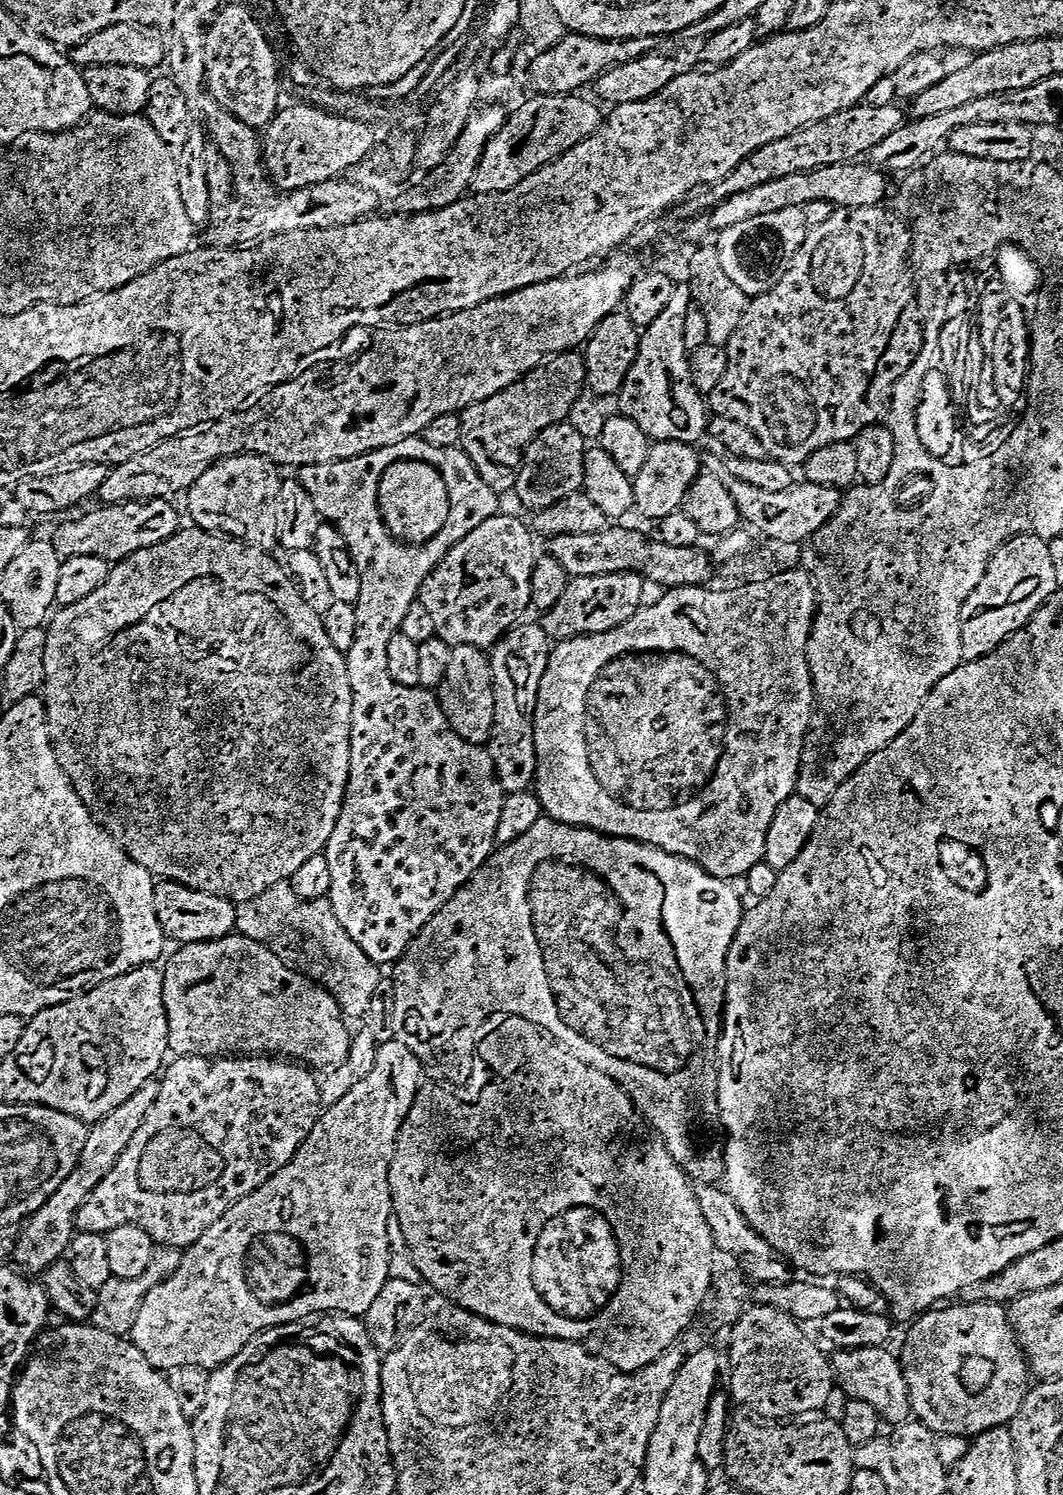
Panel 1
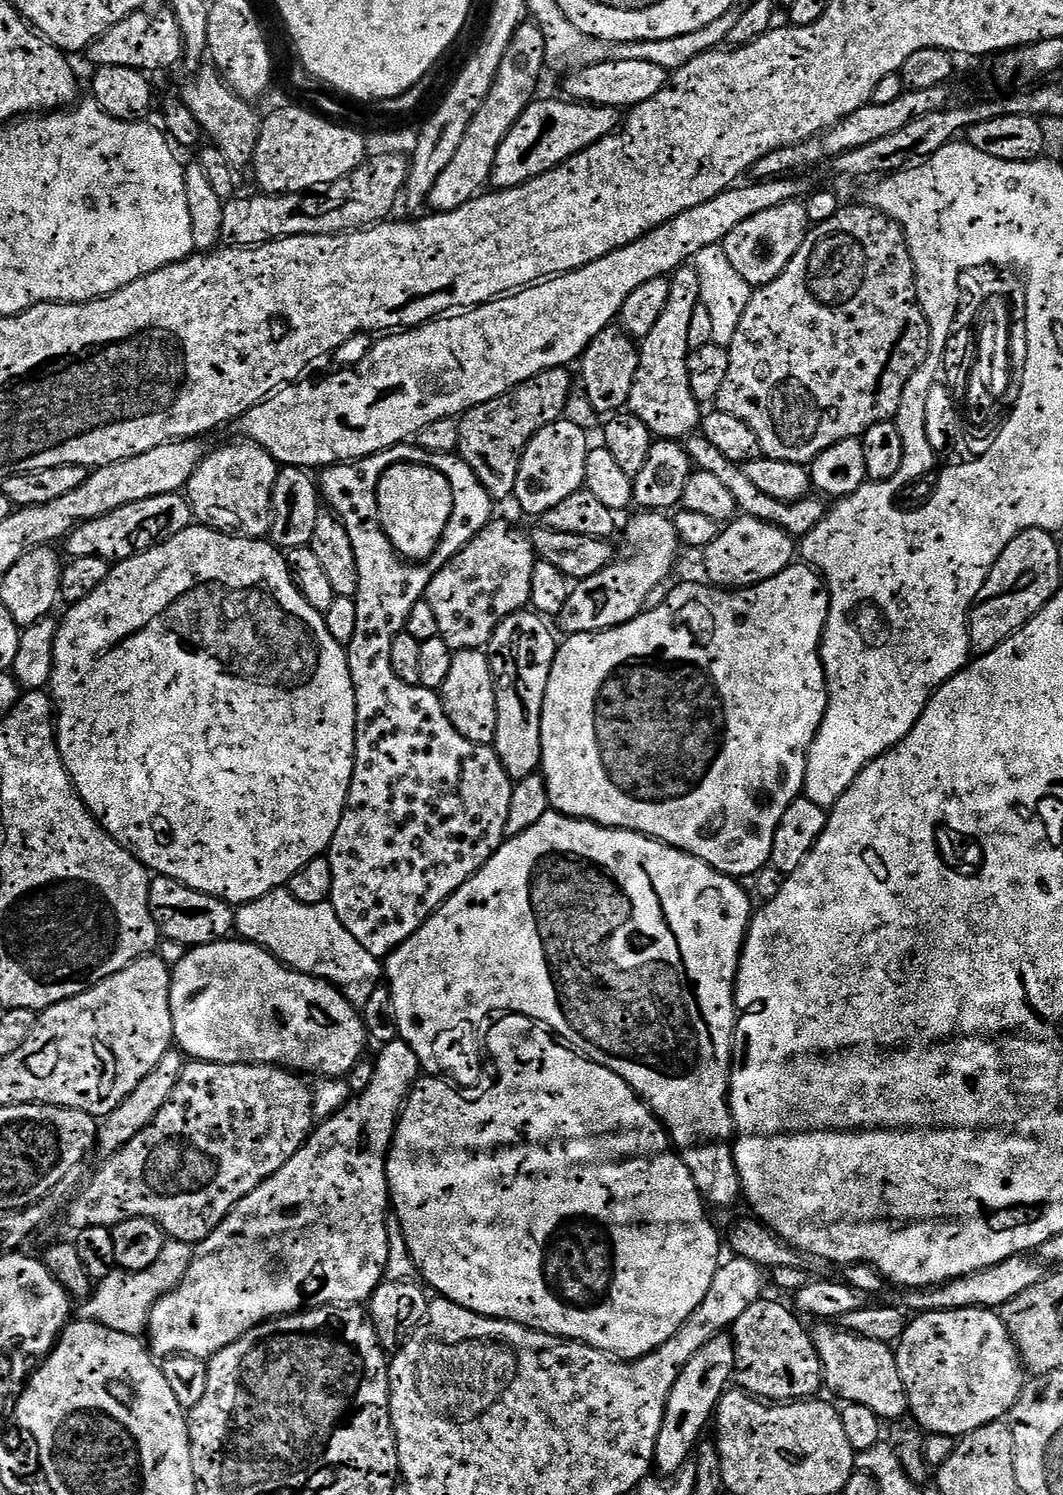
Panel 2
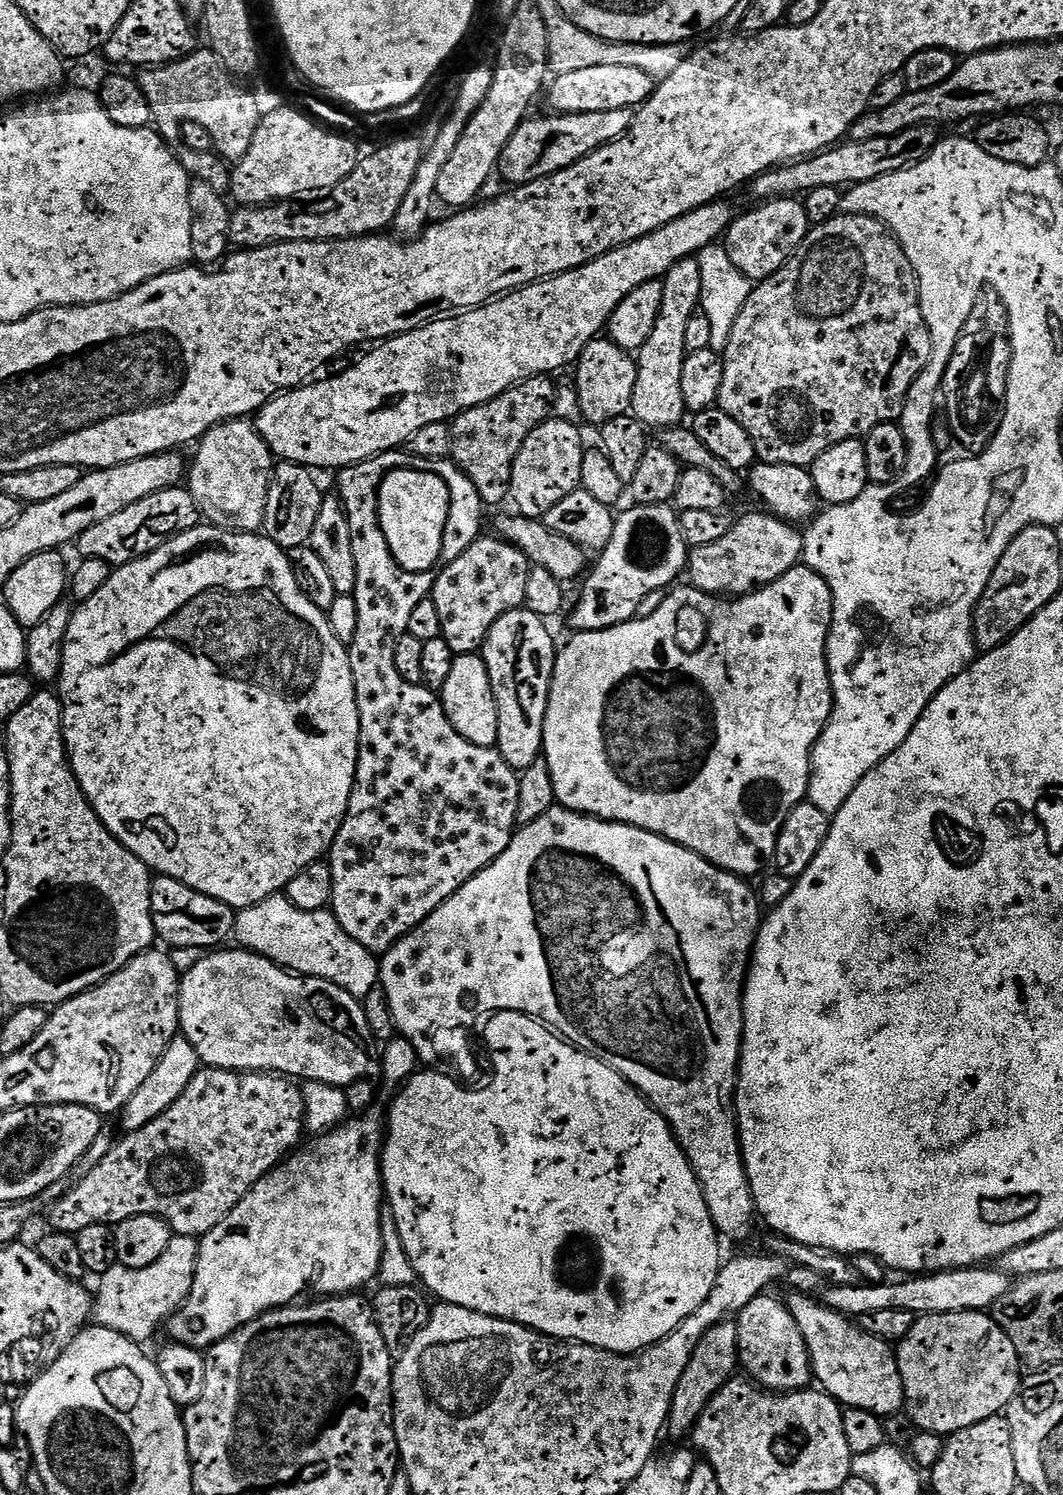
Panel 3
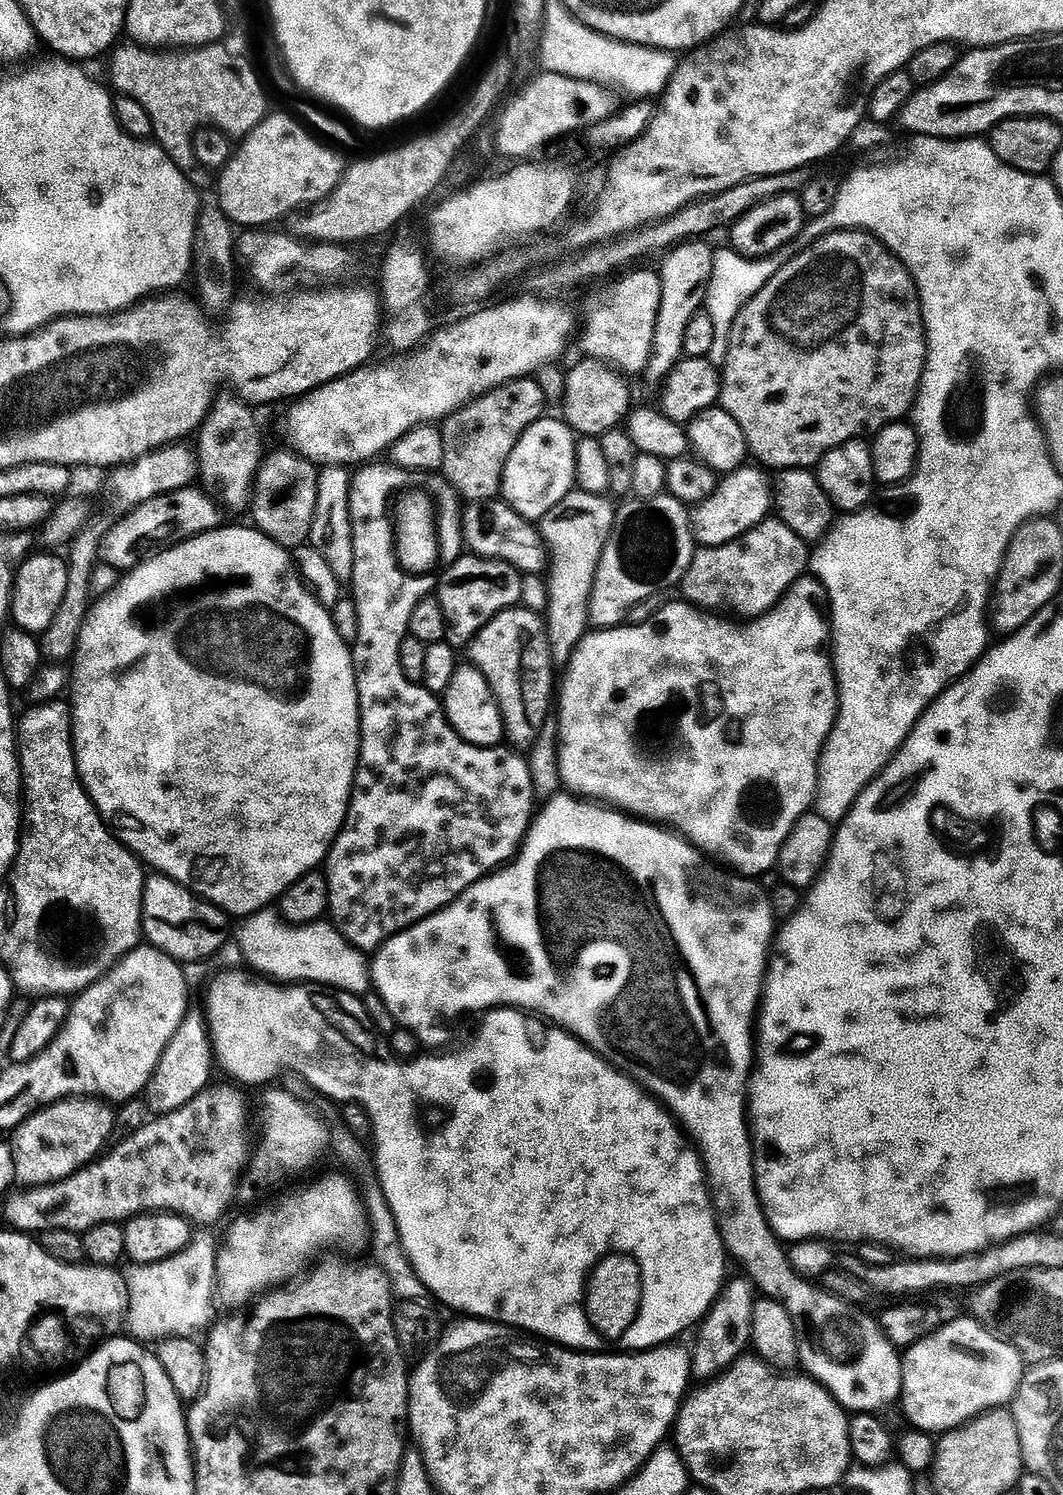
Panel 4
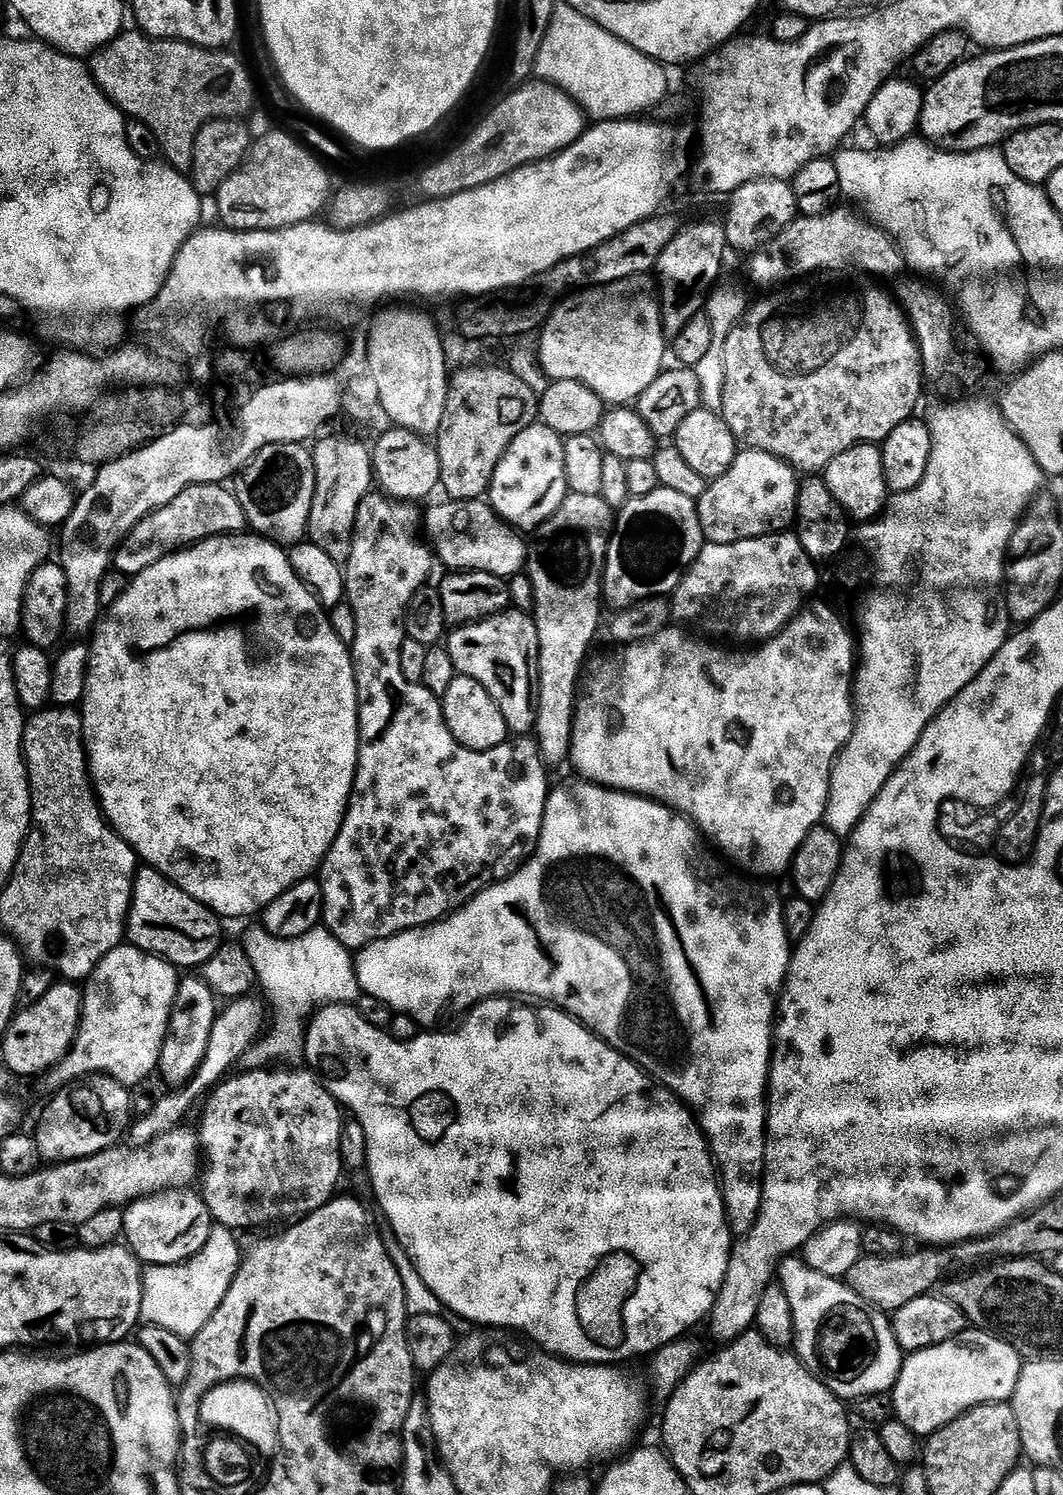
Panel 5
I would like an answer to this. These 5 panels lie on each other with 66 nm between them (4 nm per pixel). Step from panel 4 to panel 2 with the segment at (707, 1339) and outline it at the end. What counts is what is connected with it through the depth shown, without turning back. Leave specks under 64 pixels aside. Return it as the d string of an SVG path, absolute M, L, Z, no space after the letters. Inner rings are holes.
M726 1332L709 1340L701 1350L693 1354L686 1366L682 1366L674 1382L674 1390L670 1390L670 1398L666 1402L662 1430L658 1430L654 1468L661 1477L675 1476L695 1453L697 1444L705 1435L704 1427L707 1424L709 1427L717 1404L733 1383L735 1368L736 1348L731 1335Z

